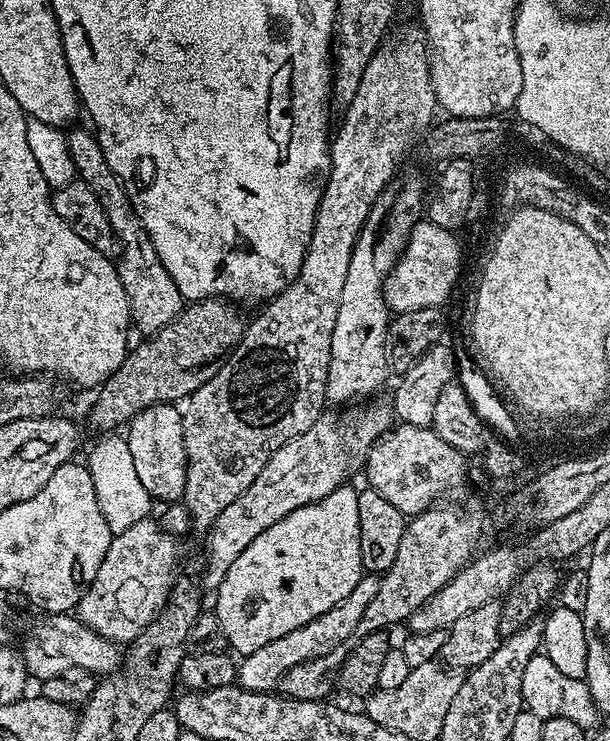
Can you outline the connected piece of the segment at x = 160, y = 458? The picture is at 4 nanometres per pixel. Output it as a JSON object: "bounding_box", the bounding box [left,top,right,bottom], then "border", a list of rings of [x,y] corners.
{"bounding_box":[126,403,188,501],"border":[[[175,403],[156,404],[143,409],[128,421],[126,443],[130,446],[132,469],[138,473],[138,482],[146,486],[149,497],[153,501],[179,501],[184,494],[188,469],[181,409]]]}

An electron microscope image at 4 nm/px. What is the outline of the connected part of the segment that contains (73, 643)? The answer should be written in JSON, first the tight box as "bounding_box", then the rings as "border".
{"bounding_box":[18,614,122,682],"border":[[[44,614],[41,620],[24,636],[24,645],[18,651],[29,677],[43,682],[77,670],[96,678],[111,676],[122,663],[122,648],[117,641],[99,636],[76,614]]]}

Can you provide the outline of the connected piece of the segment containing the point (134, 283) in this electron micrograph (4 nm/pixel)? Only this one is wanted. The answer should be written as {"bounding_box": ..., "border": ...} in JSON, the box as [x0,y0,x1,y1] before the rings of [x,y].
{"bounding_box":[67,127,186,334],"border":[[[73,127],[67,133],[68,153],[76,167],[76,175],[94,190],[94,198],[102,202],[102,210],[106,210],[106,218],[110,218],[110,230],[120,243],[120,254],[116,264],[116,272],[120,275],[122,290],[126,290],[128,309],[132,315],[132,324],[142,334],[153,334],[162,330],[176,319],[186,307],[178,286],[174,286],[174,278],[166,274],[166,266],[158,258],[158,250],[154,250],[154,242],[150,242],[150,234],[146,234],[146,226],[142,226],[142,218],[132,208],[130,198],[124,189],[124,183],[110,170],[110,162],[106,162],[106,154],[102,154],[102,146],[96,140],[95,131],[87,132],[84,128]]]}

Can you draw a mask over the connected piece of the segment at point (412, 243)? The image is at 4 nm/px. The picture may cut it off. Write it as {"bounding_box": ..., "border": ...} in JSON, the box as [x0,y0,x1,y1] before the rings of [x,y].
{"bounding_box":[384,222,460,313],"border":[[[420,222],[413,227],[404,252],[392,267],[384,285],[384,301],[393,313],[444,306],[460,276],[460,244],[456,236],[455,231],[431,222]]]}

